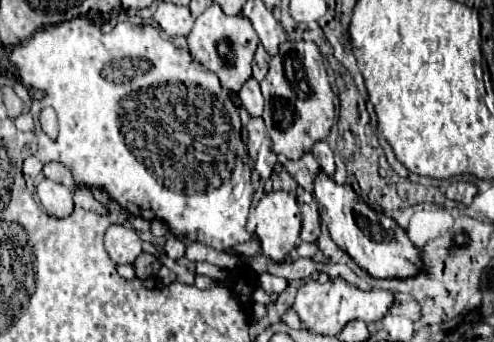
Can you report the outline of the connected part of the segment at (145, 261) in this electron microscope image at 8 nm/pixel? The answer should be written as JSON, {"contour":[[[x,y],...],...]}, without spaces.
{"contour":[[[141,253],[141,255],[135,259],[133,267],[135,267],[135,273],[137,273],[137,277],[141,277],[141,279],[147,279],[147,277],[153,277],[153,275],[157,275],[157,271],[161,269],[161,261],[159,261],[157,257],[149,255],[149,253]]]}

